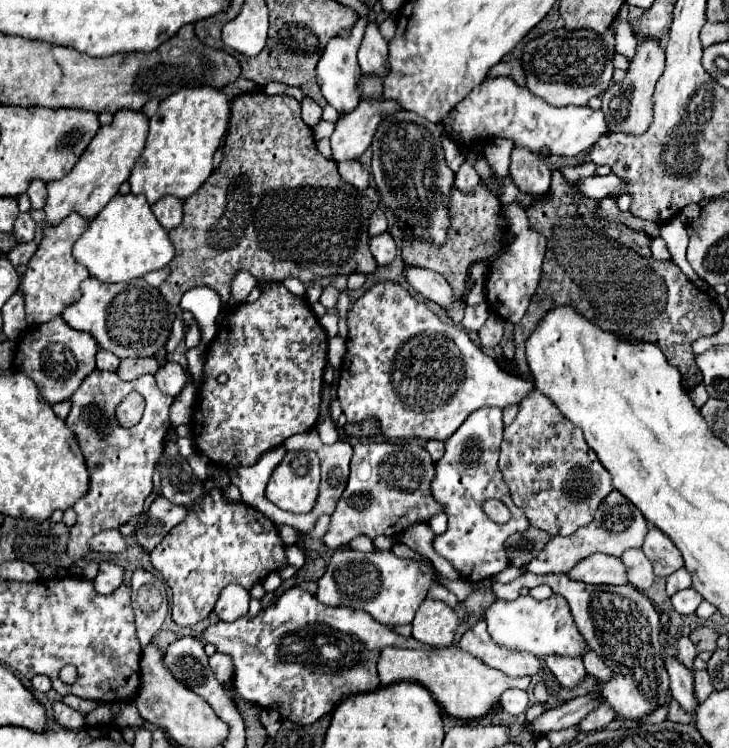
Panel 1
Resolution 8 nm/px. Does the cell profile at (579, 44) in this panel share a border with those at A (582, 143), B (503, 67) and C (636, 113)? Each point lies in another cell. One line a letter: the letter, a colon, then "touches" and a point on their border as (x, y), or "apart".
A: touches (548, 101)
B: touches (523, 69)
C: touches (606, 90)

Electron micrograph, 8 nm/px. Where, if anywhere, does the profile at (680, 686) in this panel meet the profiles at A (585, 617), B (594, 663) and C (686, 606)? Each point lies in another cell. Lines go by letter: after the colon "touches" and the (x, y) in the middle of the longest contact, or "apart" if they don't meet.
A: touches (668, 679)
B: apart
C: apart

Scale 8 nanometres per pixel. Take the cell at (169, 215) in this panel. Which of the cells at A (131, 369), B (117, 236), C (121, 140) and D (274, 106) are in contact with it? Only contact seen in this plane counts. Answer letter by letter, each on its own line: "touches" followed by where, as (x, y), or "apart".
A: apart
B: touches (157, 219)
C: apart
D: touches (181, 219)

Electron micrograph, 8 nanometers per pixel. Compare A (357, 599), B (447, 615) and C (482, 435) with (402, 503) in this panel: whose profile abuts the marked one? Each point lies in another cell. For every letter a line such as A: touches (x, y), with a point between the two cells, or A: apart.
A: touches (339, 548)
B: apart
C: touches (430, 488)

